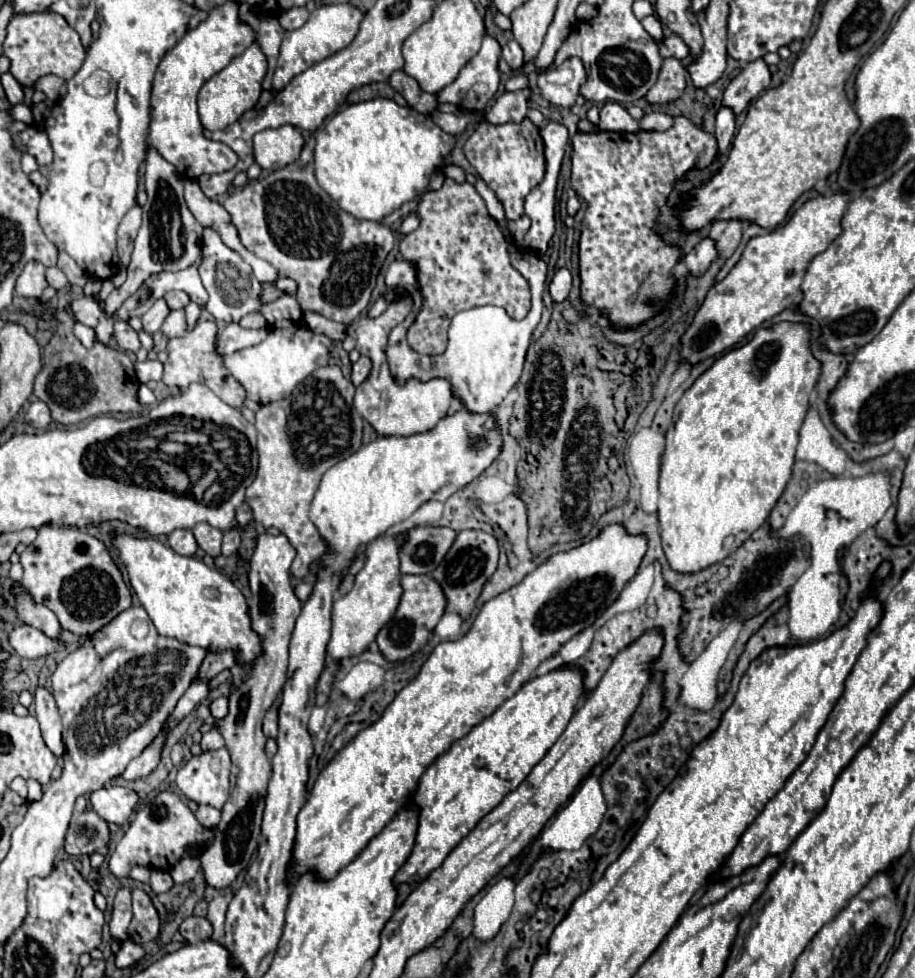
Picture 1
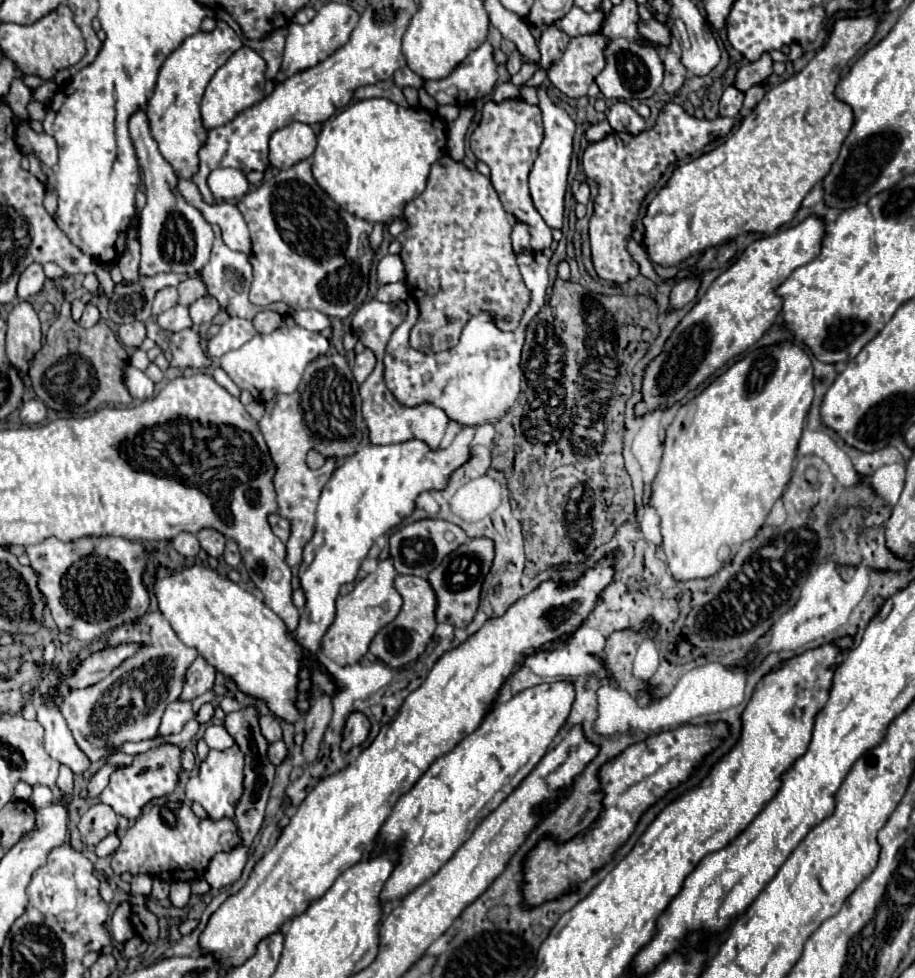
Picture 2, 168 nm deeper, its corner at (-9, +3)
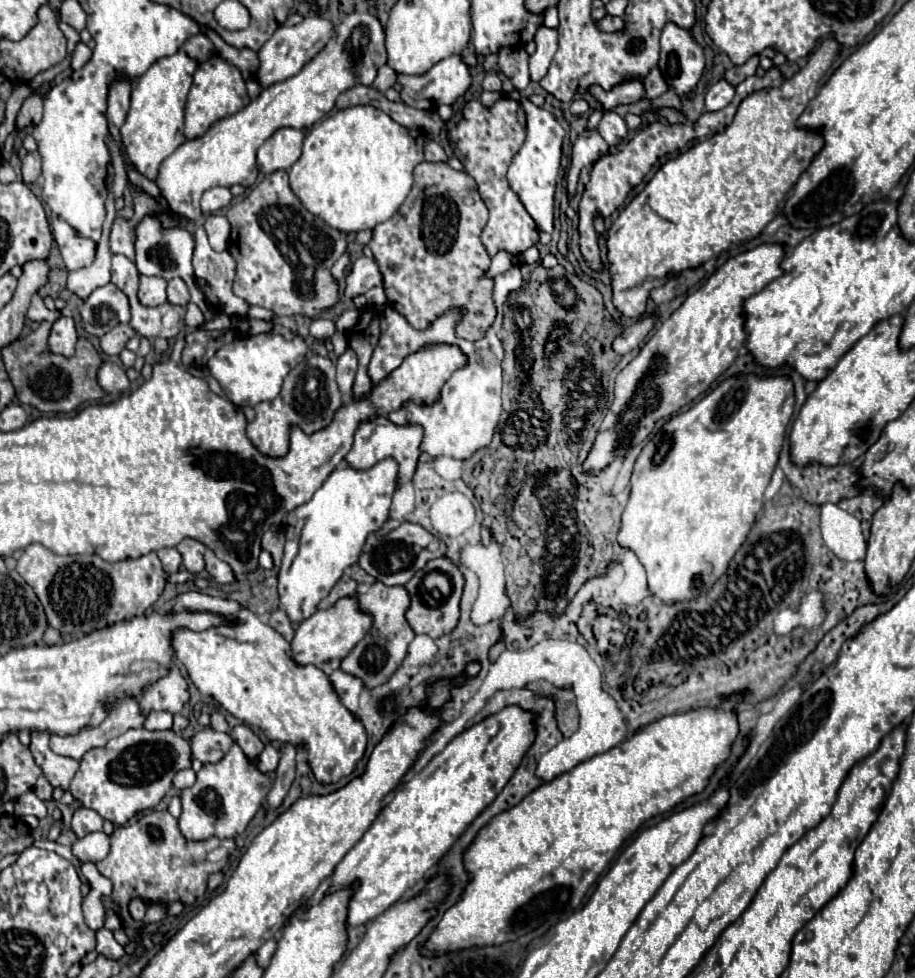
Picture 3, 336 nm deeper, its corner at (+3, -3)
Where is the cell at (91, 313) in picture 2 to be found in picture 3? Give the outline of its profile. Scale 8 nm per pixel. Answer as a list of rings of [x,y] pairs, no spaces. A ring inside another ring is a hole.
[[[60,316],[52,326],[52,334],[48,340],[50,350],[56,354],[62,354],[62,356],[72,356],[76,340],[78,340],[78,336],[76,336],[74,318]]]

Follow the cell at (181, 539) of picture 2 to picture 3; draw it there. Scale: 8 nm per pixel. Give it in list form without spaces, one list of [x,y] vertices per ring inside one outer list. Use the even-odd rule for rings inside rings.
[[[176,548],[158,550],[158,558],[160,558],[160,562],[162,562],[162,566],[164,566],[164,570],[168,574],[176,572],[180,568],[180,564],[182,564],[182,556],[180,556],[180,552]]]

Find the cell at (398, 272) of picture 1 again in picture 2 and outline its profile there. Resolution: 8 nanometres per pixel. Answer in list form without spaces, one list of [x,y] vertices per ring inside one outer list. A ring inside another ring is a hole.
[[[386,254],[378,262],[378,284],[388,284],[388,282],[400,282],[404,280],[404,264],[400,262],[398,256]]]

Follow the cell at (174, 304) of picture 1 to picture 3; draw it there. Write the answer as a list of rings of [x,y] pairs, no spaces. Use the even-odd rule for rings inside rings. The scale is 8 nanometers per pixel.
[[[180,278],[168,282],[168,302],[176,306],[186,306],[190,302],[190,292]]]

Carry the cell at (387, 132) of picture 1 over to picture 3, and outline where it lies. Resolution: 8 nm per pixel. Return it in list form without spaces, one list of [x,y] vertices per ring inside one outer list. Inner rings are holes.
[[[352,106],[338,110],[334,116],[328,116],[314,124],[304,138],[304,150],[298,162],[290,168],[290,188],[302,200],[302,204],[322,218],[332,228],[342,232],[360,232],[370,230],[376,224],[392,218],[400,204],[406,200],[412,188],[412,170],[416,164],[424,162],[424,134],[418,134],[396,124],[388,114],[372,106]]]

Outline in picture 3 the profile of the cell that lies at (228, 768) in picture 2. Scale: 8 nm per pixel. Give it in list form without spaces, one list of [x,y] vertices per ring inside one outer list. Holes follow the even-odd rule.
[[[234,742],[228,754],[216,764],[204,764],[198,772],[196,784],[180,792],[182,816],[178,818],[180,832],[188,840],[206,840],[212,836],[232,838],[242,834],[248,822],[254,818],[270,790],[270,778],[262,774],[252,760],[248,760],[242,748]]]

